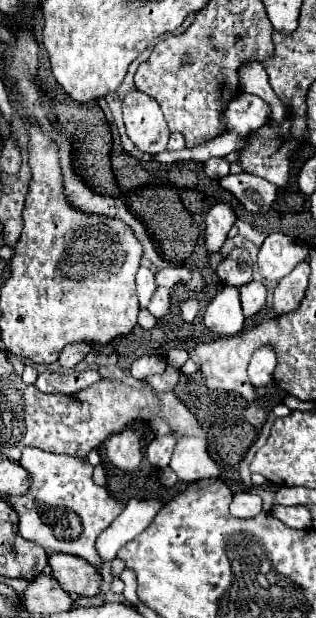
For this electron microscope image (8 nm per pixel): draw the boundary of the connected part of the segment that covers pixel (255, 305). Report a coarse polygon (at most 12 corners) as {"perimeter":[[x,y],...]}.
{"perimeter":[[251,281],[239,289],[245,317],[265,305],[263,283]]}

